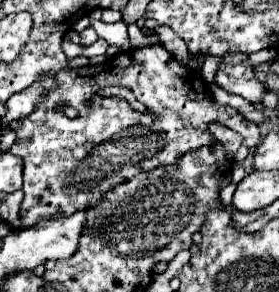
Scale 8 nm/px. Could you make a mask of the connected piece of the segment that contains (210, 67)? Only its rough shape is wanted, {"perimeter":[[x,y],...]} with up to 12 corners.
{"perimeter":[[204,55],[202,75],[206,83],[214,81],[222,57]]}

